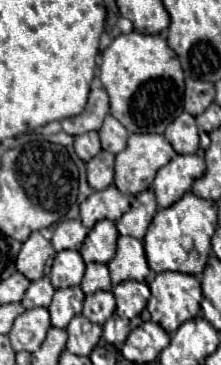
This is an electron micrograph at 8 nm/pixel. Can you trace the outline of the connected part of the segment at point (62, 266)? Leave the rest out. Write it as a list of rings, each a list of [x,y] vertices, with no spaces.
[[[60,251],[54,259],[50,281],[56,289],[78,285],[84,277],[84,261],[78,251]]]

